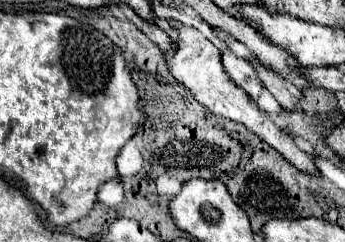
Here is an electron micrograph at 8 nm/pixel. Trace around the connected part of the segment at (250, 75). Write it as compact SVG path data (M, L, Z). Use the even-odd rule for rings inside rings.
M225 48L223 64L225 64L225 70L229 72L229 76L233 76L233 80L237 80L237 84L241 84L241 88L245 88L245 92L249 92L249 96L253 96L255 100L261 96L265 86L259 80L251 62L247 62L245 58L237 58L235 54L231 54L231 50Z

